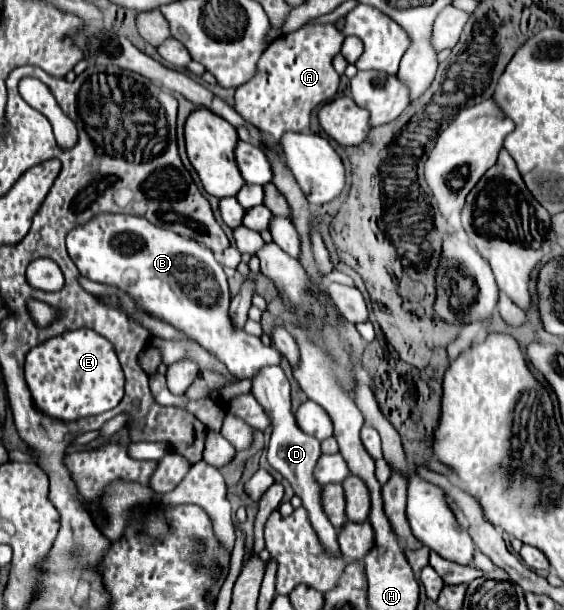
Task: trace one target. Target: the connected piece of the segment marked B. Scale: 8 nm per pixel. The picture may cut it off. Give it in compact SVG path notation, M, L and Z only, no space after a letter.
M99 214L91 222L75 228L67 236L67 250L75 266L79 268L81 276L123 288L125 294L135 298L143 310L157 316L159 320L173 324L187 336L191 336L199 346L203 346L207 352L211 352L215 358L219 358L227 370L235 378L253 378L261 368L265 366L279 366L281 354L273 346L265 346L261 338L243 334L243 330L235 330L231 326L231 320L227 318L227 306L229 306L229 288L227 288L227 276L223 268L213 258L213 252L205 248L203 244L195 240L185 240L183 236L153 226L147 218L141 216L125 216L125 214Z

